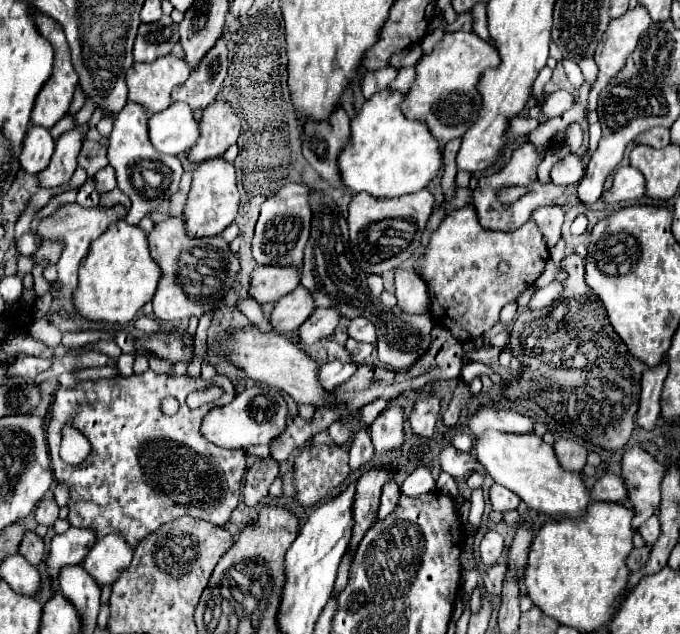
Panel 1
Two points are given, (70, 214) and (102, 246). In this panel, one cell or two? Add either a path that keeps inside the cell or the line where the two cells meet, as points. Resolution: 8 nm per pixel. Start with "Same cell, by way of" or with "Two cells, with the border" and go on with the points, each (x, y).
Two cells, with the border (72, 302), (73, 293), (78, 285), (78, 270), (83, 257), (89, 250), (89, 245), (97, 237), (100, 237), (113, 223), (123, 220)

